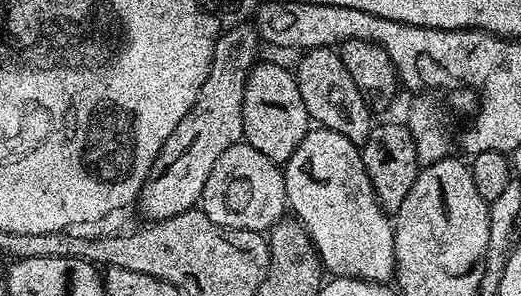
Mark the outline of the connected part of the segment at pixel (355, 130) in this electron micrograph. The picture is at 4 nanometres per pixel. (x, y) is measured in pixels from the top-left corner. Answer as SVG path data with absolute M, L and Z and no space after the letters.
M331 47L309 48L301 56L304 57L294 67L294 75L309 117L319 127L334 130L342 134L342 138L350 138L350 142L363 145L373 130L374 116L364 101L364 95L358 86L354 86L354 78L350 78L346 66L342 66L339 51Z

